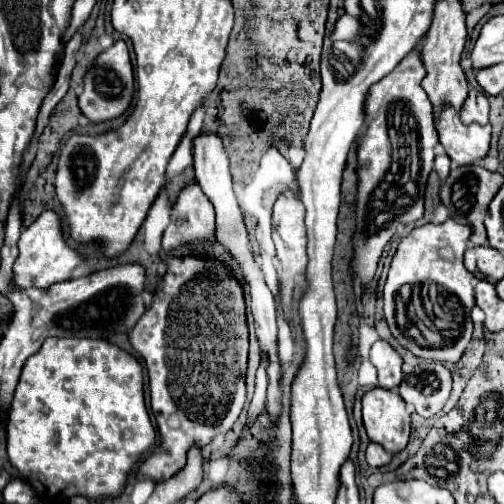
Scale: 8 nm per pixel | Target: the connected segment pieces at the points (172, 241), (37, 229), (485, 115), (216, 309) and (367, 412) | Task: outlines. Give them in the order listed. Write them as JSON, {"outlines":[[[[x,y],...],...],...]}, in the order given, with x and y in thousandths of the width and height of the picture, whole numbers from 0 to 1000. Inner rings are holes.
{"outlines":[[[[391,357],[375,361],[351,389],[339,440],[323,464],[323,496],[343,500],[371,480],[407,480],[427,460],[427,421]]],[[[101,417],[85,421],[58,452],[46,456],[34,492],[38,492],[38,508],[26,524],[26,560],[34,560],[34,567],[97,571],[101,563],[137,556],[145,532],[165,520],[153,492],[145,484],[129,480],[129,468],[125,468],[121,444],[117,444],[117,429]]],[[[942,175],[931,179],[931,190],[915,214],[915,238],[923,246],[935,246],[935,242],[970,246],[970,202],[954,179],[942,179]]],[[[391,504],[339,508],[331,536],[315,563],[319,583],[304,583],[300,603],[276,631],[272,647],[256,659],[256,683],[280,702],[296,742],[300,813],[315,853],[315,885],[280,917],[268,944],[272,952],[335,952],[371,917],[379,889],[411,885],[431,861],[458,853],[486,806],[486,738],[494,702],[494,651],[486,627],[486,583],[466,544],[431,516],[407,516]]],[[[736,770],[720,782],[720,841],[728,853],[728,865],[736,877],[756,881],[776,901],[796,897],[812,877],[812,853],[815,853],[815,829],[804,813],[800,790],[784,774],[764,770]]]]}

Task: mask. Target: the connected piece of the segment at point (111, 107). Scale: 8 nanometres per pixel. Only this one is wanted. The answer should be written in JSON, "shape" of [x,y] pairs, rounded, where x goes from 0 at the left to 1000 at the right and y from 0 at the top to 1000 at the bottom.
{"shape":[[[232,79],[220,95],[204,99],[185,119],[185,131],[173,139],[165,159],[165,183],[157,190],[157,214],[181,242],[208,242],[240,230],[256,214],[264,179],[264,131],[256,119],[252,87],[244,79]]]}

